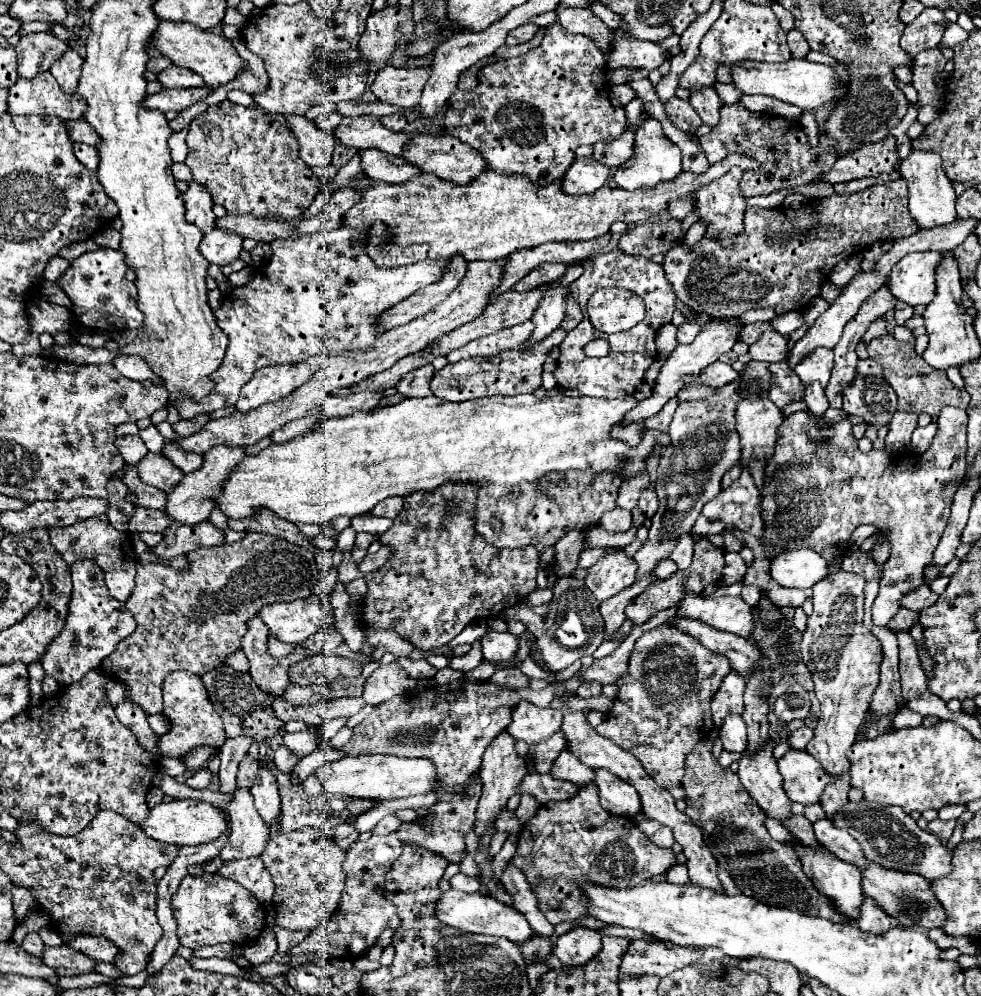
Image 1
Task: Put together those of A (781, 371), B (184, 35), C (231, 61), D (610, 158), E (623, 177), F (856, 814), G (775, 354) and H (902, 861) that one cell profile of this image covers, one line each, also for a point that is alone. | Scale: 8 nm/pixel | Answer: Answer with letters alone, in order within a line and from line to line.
A
B C
D
E
F H
G

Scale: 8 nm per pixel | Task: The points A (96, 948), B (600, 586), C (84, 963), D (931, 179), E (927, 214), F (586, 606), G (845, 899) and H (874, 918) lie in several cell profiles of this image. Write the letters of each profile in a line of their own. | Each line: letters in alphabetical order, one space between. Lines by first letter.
A
B
C
D E
F
G
H

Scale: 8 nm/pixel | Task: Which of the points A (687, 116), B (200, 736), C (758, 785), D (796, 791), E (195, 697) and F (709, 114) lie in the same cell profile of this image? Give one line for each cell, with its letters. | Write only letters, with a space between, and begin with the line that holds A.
A
B E
C
D
F

